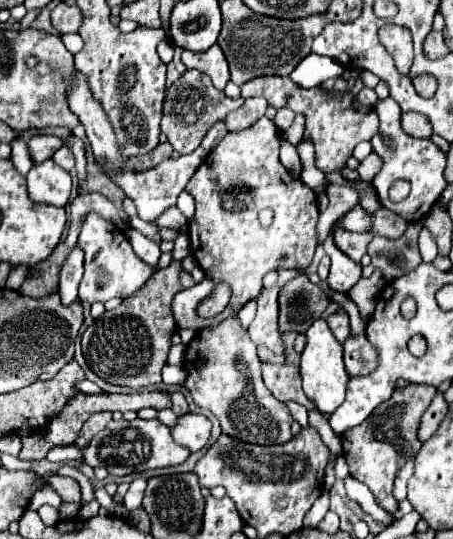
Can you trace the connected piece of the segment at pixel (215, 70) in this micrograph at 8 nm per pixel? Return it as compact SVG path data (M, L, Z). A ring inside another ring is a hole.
M214 44L206 52L184 50L182 52L182 62L184 62L186 68L194 68L194 70L200 70L200 72L208 74L218 90L224 90L226 82L230 80L228 64L226 64L226 58L224 58L224 54L222 54L218 44Z

